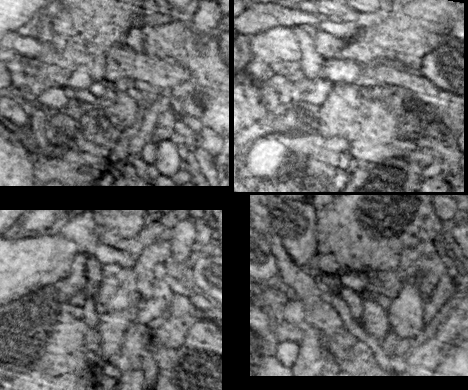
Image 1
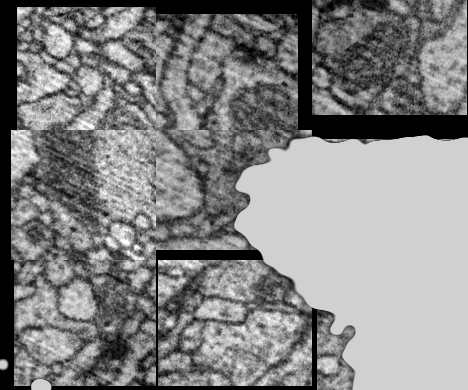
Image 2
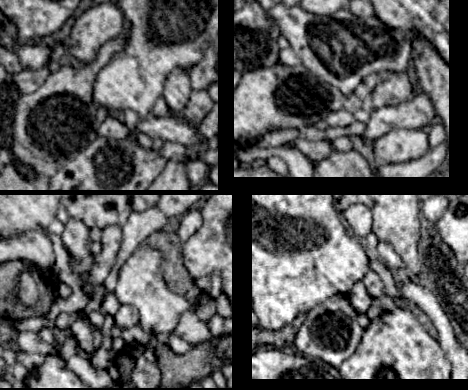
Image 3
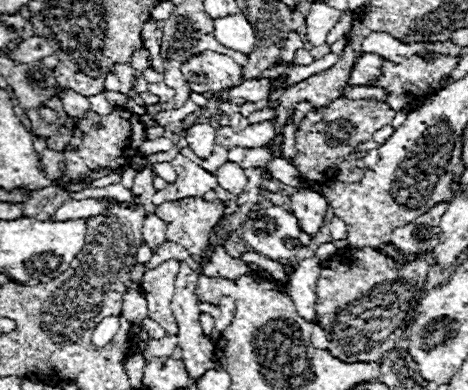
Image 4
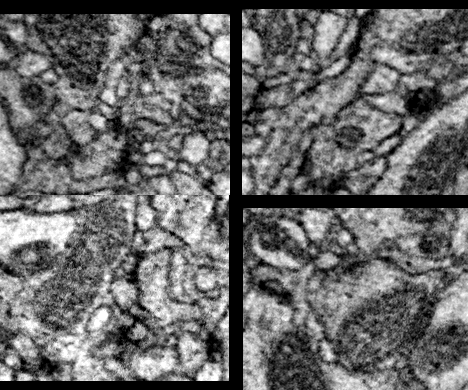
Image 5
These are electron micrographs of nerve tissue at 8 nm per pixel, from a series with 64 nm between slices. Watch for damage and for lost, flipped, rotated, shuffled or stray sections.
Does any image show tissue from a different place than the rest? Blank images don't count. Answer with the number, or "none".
3

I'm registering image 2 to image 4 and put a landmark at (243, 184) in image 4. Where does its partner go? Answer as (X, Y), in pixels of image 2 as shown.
(99, 80)

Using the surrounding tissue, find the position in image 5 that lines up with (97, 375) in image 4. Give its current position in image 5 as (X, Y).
(91, 365)

